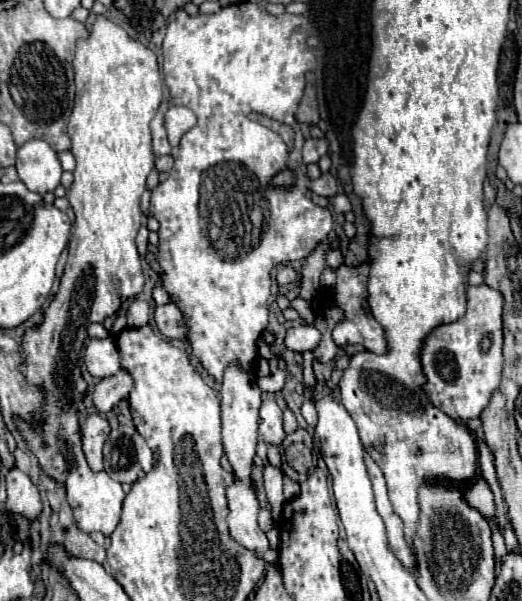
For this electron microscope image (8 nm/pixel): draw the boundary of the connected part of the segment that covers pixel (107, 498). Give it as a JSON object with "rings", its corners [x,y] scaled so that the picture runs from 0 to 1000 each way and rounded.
{"rings":[[[184,30],[172,60],[165,67],[149,67],[142,90],[142,123],[146,123],[146,166],[142,183],[130,203],[130,223],[138,230],[138,256],[146,263],[142,303],[130,316],[130,336],[146,356],[138,376],[138,393],[130,406],[130,436],[123,446],[123,459],[115,466],[115,483],[96,502],[84,536],[46,556],[42,586],[50,602],[42,606],[42,619],[54,636],[77,639],[92,652],[92,699],[84,702],[80,722],[61,715],[61,705],[31,699],[34,715],[50,729],[61,752],[73,759],[80,782],[126,805],[130,835],[142,845],[142,862],[153,882],[161,885],[195,885],[211,892],[230,869],[230,849],[238,832],[234,809],[215,799],[203,785],[172,785],[165,762],[157,755],[153,735],[153,705],[149,705],[149,672],[165,652],[165,636],[153,626],[153,596],[161,582],[161,569],[169,562],[165,546],[176,536],[195,536],[203,526],[215,526],[230,512],[234,493],[261,493],[272,486],[276,456],[268,443],[268,426],[261,416],[261,389],[268,383],[268,326],[280,316],[280,296],[295,280],[295,253],[291,253],[291,223],[287,200],[295,196],[307,166],[310,166],[310,130],[303,120],[299,90],[276,77],[272,70],[245,60],[245,53],[207,30]]]}

